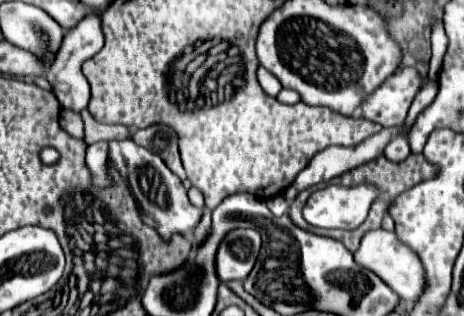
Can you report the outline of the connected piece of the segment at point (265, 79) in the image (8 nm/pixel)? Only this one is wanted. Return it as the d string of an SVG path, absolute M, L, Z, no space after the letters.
M263 66L257 70L257 78L259 78L261 88L263 88L263 90L265 90L265 94L269 94L269 96L277 96L277 94L279 94L279 90L283 88L283 86L281 86L281 82L279 82L275 76L271 76L271 72L263 70Z

